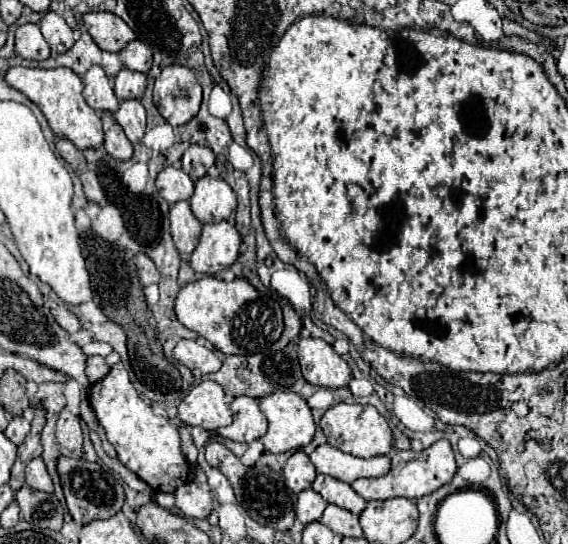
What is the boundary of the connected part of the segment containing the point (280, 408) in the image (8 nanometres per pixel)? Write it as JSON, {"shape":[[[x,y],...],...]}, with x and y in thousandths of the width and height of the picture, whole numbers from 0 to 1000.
{"shape":[[[488,719],[460,733],[460,756],[474,774],[474,792],[460,803],[460,814],[477,833],[502,833],[509,825],[540,822],[555,800],[555,774],[540,737],[516,719]]]}

